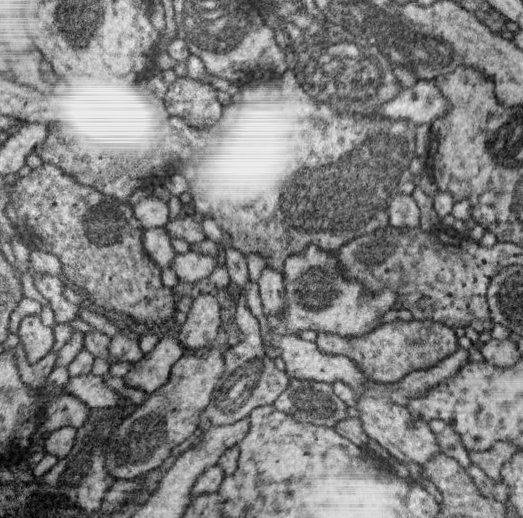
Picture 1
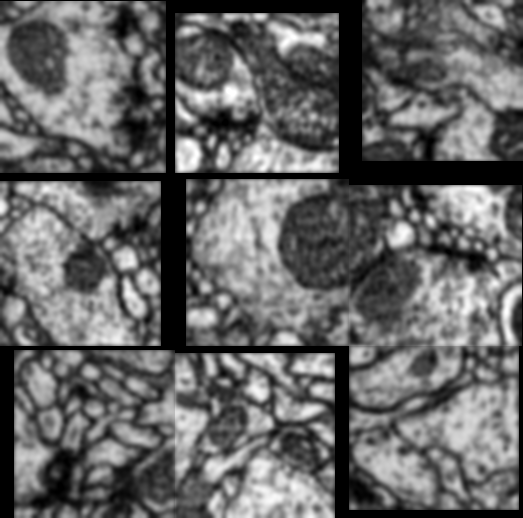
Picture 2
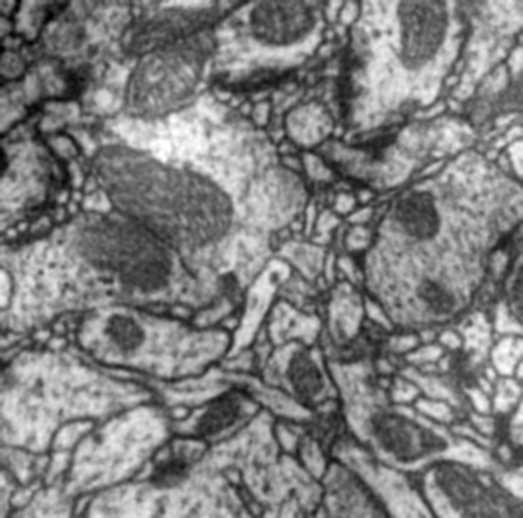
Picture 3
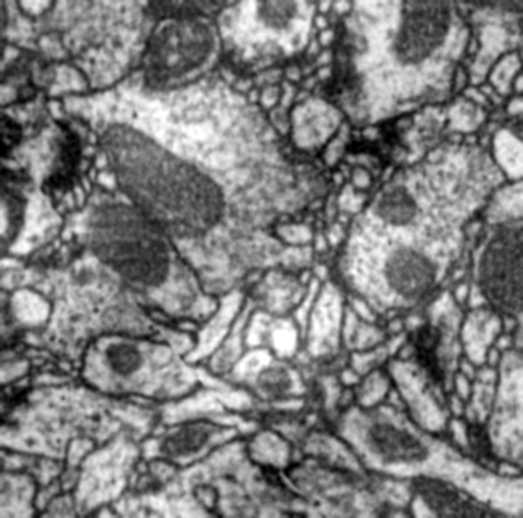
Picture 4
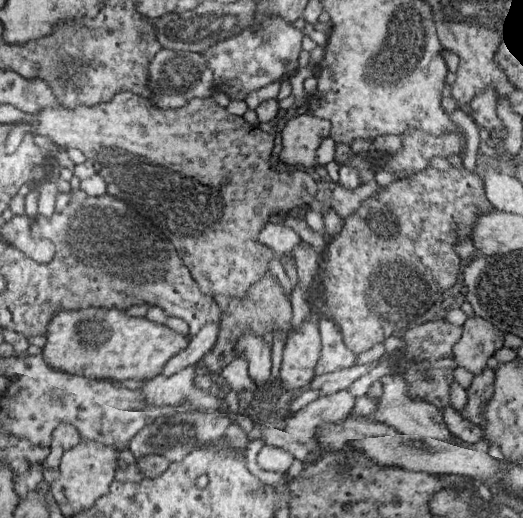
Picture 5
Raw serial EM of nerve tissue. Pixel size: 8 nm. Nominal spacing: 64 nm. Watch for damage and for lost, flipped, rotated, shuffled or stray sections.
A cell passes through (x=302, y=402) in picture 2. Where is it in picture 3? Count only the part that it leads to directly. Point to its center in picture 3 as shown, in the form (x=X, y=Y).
(x=247, y=362)

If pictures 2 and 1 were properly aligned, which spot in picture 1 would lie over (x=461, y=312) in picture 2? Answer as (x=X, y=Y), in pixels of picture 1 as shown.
(x=447, y=287)

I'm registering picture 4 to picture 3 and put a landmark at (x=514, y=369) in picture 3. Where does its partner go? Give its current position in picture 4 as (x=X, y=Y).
(x=484, y=351)

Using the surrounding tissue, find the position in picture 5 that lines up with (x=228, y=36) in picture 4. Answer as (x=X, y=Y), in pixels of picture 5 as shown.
(x=223, y=66)

